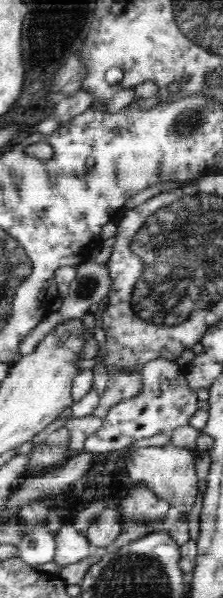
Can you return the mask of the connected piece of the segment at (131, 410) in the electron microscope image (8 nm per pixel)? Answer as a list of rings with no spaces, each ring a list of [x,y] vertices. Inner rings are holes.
[[[159,358],[144,363],[140,371],[142,392],[111,406],[100,429],[86,438],[85,451],[102,454],[120,452],[122,448],[126,448],[127,452],[136,440],[150,438],[160,432],[170,434],[176,428],[189,424],[190,418],[198,410],[199,400],[196,392],[190,390],[186,376],[180,372],[180,366],[175,361]]]

